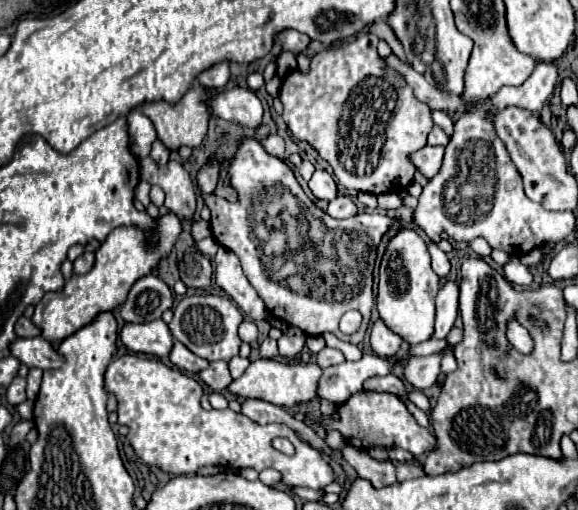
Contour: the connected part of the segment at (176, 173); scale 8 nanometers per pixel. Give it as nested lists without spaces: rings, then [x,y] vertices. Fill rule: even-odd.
[[[149,157],[139,161],[141,179],[149,185],[159,185],[165,191],[165,207],[183,221],[193,221],[195,215],[195,191],[189,173],[181,163],[169,161],[165,167],[157,167]]]

